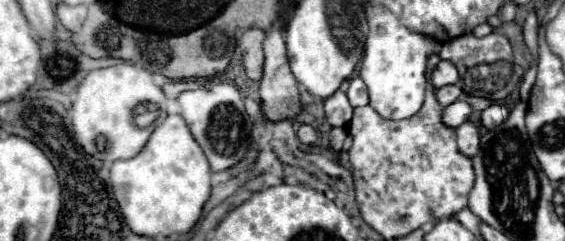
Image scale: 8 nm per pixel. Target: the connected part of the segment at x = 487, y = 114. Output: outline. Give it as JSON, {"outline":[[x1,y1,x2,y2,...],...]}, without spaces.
{"outline":[[490,105,488,109,482,111,482,125,486,129,494,129,502,125,508,119,508,109,504,105]]}

